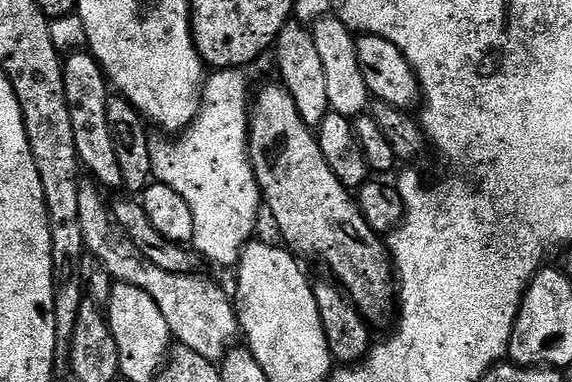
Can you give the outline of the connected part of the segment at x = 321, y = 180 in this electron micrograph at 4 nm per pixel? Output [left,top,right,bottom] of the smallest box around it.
[248,85,398,323]

